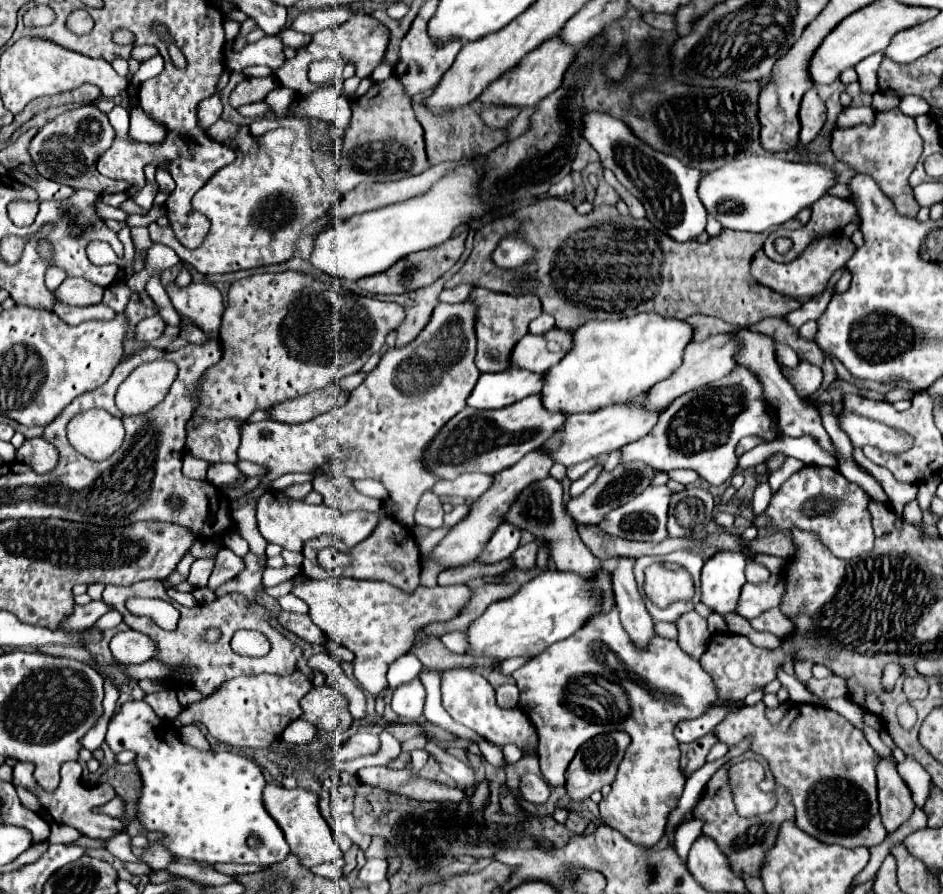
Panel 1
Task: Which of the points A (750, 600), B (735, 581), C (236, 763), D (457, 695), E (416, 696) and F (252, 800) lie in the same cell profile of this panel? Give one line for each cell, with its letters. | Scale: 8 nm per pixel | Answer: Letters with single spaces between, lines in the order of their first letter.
A
B
C F
D
E

